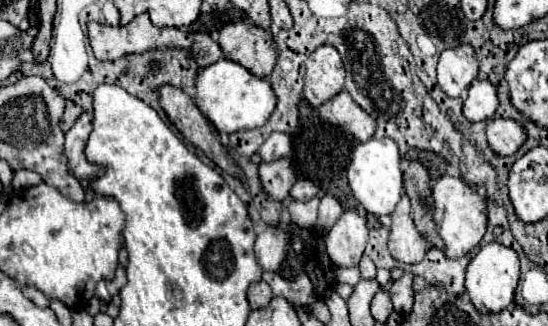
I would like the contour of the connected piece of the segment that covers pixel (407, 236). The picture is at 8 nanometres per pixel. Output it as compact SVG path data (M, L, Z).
M404 194L392 214L392 228L388 240L390 254L404 264L420 262L428 252L426 238L418 232L410 216L410 198Z

